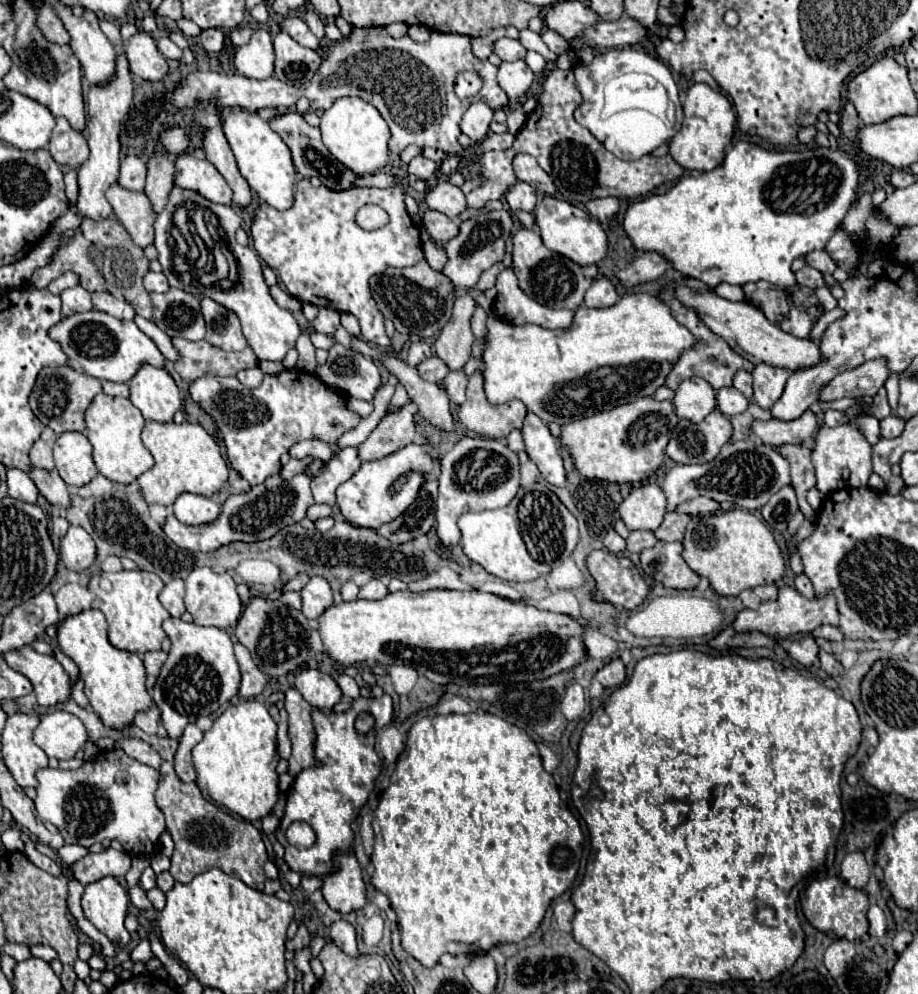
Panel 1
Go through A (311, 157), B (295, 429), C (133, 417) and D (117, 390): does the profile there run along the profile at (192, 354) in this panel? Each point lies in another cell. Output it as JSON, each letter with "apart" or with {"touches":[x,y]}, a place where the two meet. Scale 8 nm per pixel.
{"A":"apart","B":{"touches":[212,374]},"C":"apart","D":"apart"}

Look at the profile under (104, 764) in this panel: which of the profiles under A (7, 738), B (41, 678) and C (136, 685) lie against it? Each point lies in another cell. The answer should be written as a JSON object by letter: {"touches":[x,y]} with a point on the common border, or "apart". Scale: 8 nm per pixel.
{"A":{"touches":[36,773]},"B":"apart","C":"apart"}

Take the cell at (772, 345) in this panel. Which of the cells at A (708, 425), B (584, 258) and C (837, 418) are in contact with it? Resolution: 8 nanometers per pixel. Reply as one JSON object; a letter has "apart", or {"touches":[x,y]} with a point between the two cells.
{"A":"apart","B":"apart","C":"apart"}

